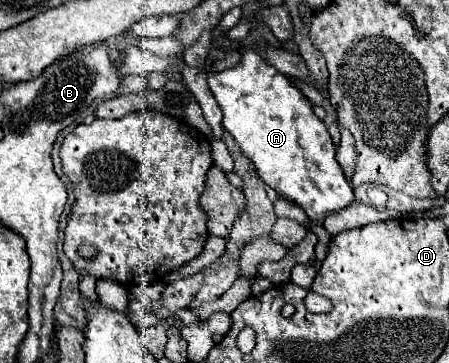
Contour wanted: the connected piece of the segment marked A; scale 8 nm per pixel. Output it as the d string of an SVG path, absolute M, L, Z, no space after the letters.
M244 50L240 64L234 68L208 72L208 84L224 112L222 126L234 136L240 150L256 164L258 176L272 190L276 190L280 198L298 204L314 222L322 222L328 214L354 204L354 188L334 158L336 146L332 144L324 122L312 112L312 104L306 100L306 96L284 74L268 66L260 50Z

